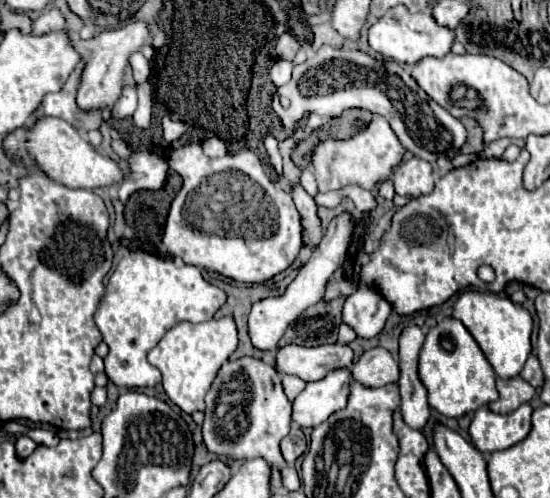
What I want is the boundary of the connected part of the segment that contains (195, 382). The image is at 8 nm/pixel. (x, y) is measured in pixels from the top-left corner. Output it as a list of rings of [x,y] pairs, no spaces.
[[[222,316],[204,320],[198,324],[180,322],[170,328],[156,348],[150,350],[148,362],[162,372],[162,384],[166,396],[186,414],[196,410],[204,412],[204,396],[210,390],[220,366],[232,356],[238,344],[234,316]]]

